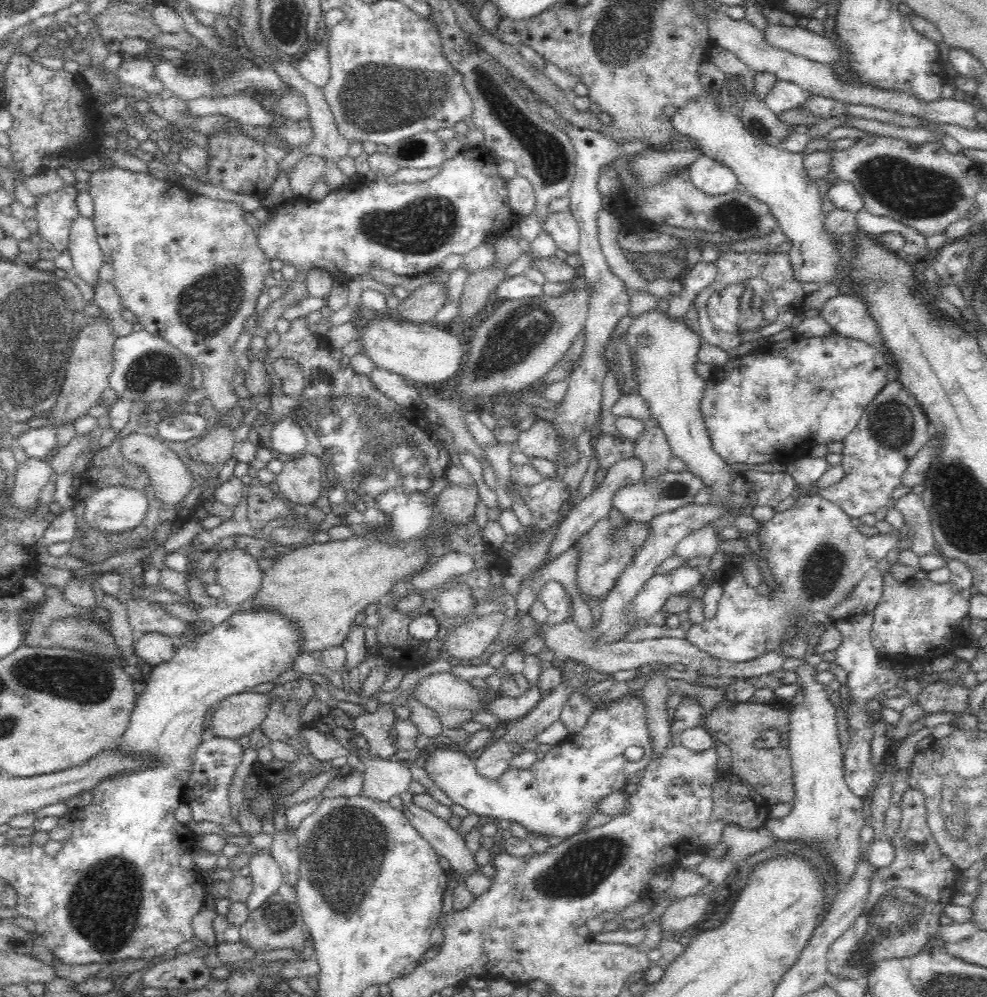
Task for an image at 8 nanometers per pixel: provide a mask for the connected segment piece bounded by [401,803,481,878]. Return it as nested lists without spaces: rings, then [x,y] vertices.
[[[414,803],[404,805],[403,814],[409,818],[410,824],[427,840],[437,855],[446,858],[451,870],[462,873],[466,878],[471,872],[480,871],[474,854],[466,847],[464,836],[454,830],[448,821],[436,817],[432,812],[418,807]]]

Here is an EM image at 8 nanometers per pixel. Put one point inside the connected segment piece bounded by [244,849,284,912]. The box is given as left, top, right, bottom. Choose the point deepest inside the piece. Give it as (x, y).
(266, 874)

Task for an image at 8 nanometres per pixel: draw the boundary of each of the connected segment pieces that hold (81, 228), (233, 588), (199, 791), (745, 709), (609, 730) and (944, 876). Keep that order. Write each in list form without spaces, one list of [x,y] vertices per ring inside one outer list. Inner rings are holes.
[[[78,215],[70,227],[67,251],[73,260],[72,271],[94,286],[100,280],[98,271],[104,264],[101,247],[92,218]]]
[[[224,549],[212,568],[217,571],[217,582],[223,589],[222,598],[232,608],[243,606],[256,595],[263,582],[257,558],[243,550]]]
[[[213,737],[198,744],[192,756],[192,769],[182,792],[182,803],[192,809],[192,820],[195,822],[216,822],[222,827],[230,824],[232,810],[230,809],[230,786],[234,772],[241,762],[243,749],[238,739]]]
[[[724,699],[712,710],[706,712],[702,726],[713,740],[723,742],[731,750],[731,774],[742,782],[753,786],[770,805],[778,802],[790,802],[794,796],[794,777],[790,753],[788,752],[790,708],[788,702],[778,704],[775,701],[766,703],[737,703]],[[774,729],[779,732],[780,742],[776,747],[761,749],[754,745],[761,731]]]
[[[639,695],[624,698],[618,702],[611,702],[605,709],[594,708],[590,714],[587,726],[578,734],[573,733],[562,742],[552,746],[546,752],[544,759],[537,759],[528,769],[516,769],[510,766],[497,779],[488,780],[477,770],[473,756],[449,746],[436,746],[423,754],[420,764],[424,763],[424,773],[433,780],[433,784],[440,787],[446,796],[456,804],[460,804],[470,813],[479,816],[494,816],[498,820],[518,822],[525,826],[530,833],[558,838],[568,838],[583,831],[585,820],[597,813],[598,803],[611,792],[620,791],[630,779],[639,776],[653,759],[652,741],[647,726],[646,705]],[[628,746],[640,746],[644,749],[643,757],[637,761],[630,761],[624,755]]]
[[[908,787],[906,792],[904,792],[899,807],[901,808],[901,822],[899,825],[899,829],[895,832],[894,836],[891,838],[890,843],[894,847],[894,858],[890,863],[890,866],[886,866],[884,868],[876,868],[874,870],[874,878],[870,880],[870,890],[868,890],[868,899],[870,900],[868,903],[868,908],[866,908],[865,912],[854,922],[853,926],[850,926],[848,930],[842,934],[831,946],[827,955],[827,969],[829,975],[834,975],[840,978],[848,978],[854,981],[864,980],[869,976],[871,972],[870,968],[874,968],[877,966],[879,961],[885,959],[900,959],[915,956],[924,950],[924,946],[928,941],[933,940],[935,937],[940,937],[946,945],[955,944],[962,941],[962,924],[954,923],[952,921],[944,921],[943,919],[943,910],[946,904],[951,904],[951,899],[955,894],[955,884],[958,876],[958,868],[956,868],[952,864],[952,860],[950,858],[942,855],[940,852],[940,847],[938,847],[938,843],[932,837],[932,831],[930,831],[930,827],[928,827],[928,823],[926,820],[926,805],[924,805],[924,795],[922,791]]]

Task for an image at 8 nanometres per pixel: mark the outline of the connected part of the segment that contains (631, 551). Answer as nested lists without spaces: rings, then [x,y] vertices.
[[[610,516],[605,517],[586,534],[578,538],[574,549],[578,551],[577,584],[579,591],[590,598],[602,599],[616,586],[622,570],[633,559],[636,551],[645,543],[650,532],[650,522],[630,521],[616,527],[610,523]]]

